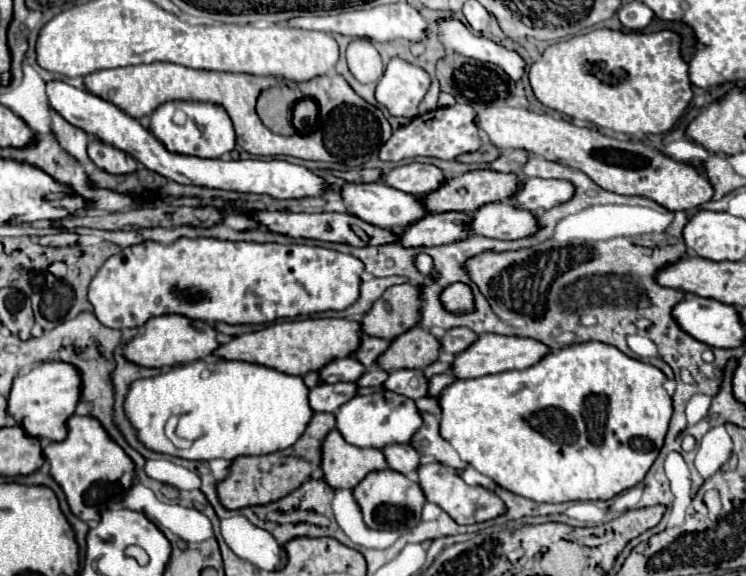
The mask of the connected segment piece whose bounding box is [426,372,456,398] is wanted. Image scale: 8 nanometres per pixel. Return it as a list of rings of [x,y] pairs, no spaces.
[[[446,372],[446,374],[436,374],[436,376],[432,376],[430,380],[428,380],[428,392],[426,392],[426,396],[430,396],[430,398],[436,398],[448,384],[452,384],[456,378],[450,374],[450,372]]]

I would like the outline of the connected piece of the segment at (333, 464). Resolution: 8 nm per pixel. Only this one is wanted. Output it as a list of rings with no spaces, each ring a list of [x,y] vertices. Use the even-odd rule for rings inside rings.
[[[330,430],[322,442],[324,482],[330,488],[354,488],[368,472],[386,468],[386,458],[378,448],[350,446],[338,430]]]

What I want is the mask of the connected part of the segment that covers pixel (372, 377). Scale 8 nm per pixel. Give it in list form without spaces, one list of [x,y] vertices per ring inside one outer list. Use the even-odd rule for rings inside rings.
[[[368,368],[362,378],[356,382],[356,386],[360,388],[368,388],[368,386],[380,386],[384,380],[386,380],[386,374],[384,370],[378,370],[378,368]]]

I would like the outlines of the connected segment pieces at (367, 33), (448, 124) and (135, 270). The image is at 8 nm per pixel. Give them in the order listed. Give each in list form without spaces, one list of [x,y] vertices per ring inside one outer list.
[[[398,2],[398,4],[384,4],[376,6],[370,10],[358,10],[358,12],[346,12],[338,16],[320,16],[320,18],[294,18],[294,22],[286,22],[288,26],[296,28],[306,28],[306,30],[324,30],[324,32],[336,32],[336,34],[346,34],[346,36],[356,36],[356,38],[368,38],[376,42],[390,42],[396,38],[418,42],[426,38],[428,32],[428,22],[426,18],[408,2]]]
[[[454,104],[450,108],[436,108],[428,114],[416,116],[410,124],[394,130],[390,140],[380,148],[378,158],[380,160],[390,160],[390,162],[400,162],[406,158],[416,158],[416,156],[434,156],[442,160],[454,160],[460,154],[466,152],[476,152],[480,148],[480,130],[474,126],[476,112],[470,106]]]
[[[178,238],[176,242],[164,246],[152,240],[134,244],[124,248],[120,254],[110,256],[104,266],[98,270],[98,274],[92,278],[90,288],[88,288],[88,300],[94,308],[94,316],[108,328],[116,328],[116,330],[124,330],[124,328],[138,328],[144,326],[146,320],[154,318],[154,316],[162,316],[162,314],[180,314],[186,316],[190,320],[202,320],[202,322],[226,322],[226,324],[266,324],[266,322],[274,322],[278,318],[296,318],[296,316],[304,316],[304,314],[316,314],[316,312],[324,312],[324,310],[344,310],[350,304],[354,304],[354,300],[358,298],[360,292],[360,272],[364,270],[362,262],[350,254],[342,254],[336,250],[328,250],[322,246],[308,246],[308,244],[258,244],[258,242],[230,242],[230,240],[218,240],[218,238]]]

